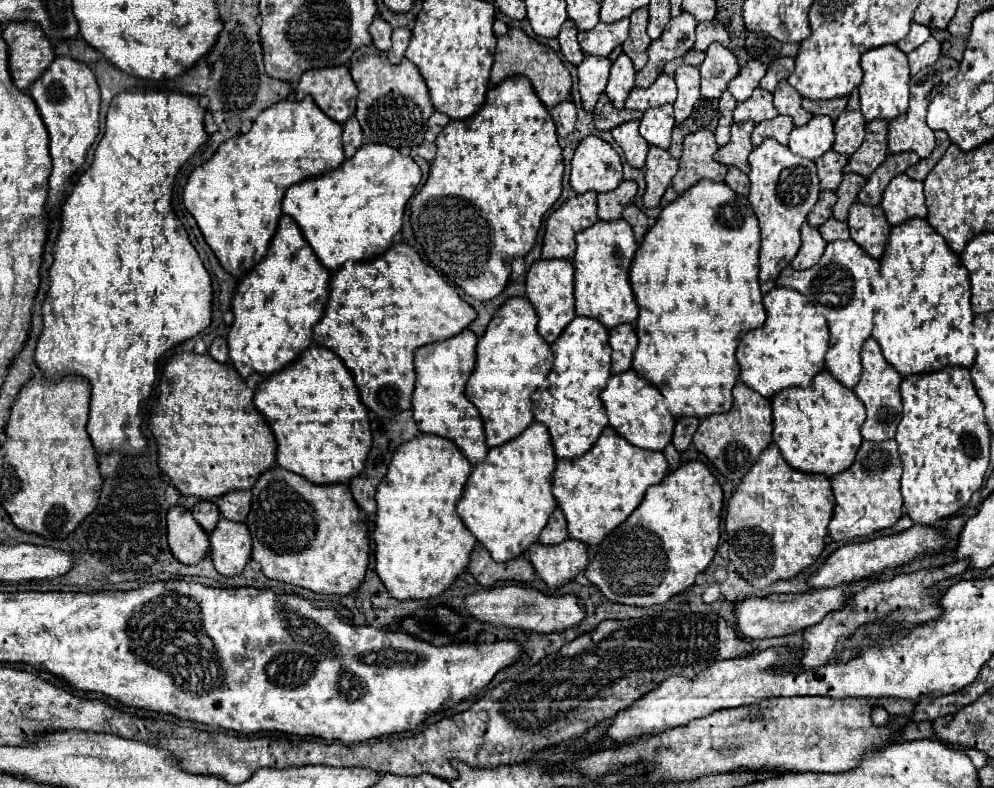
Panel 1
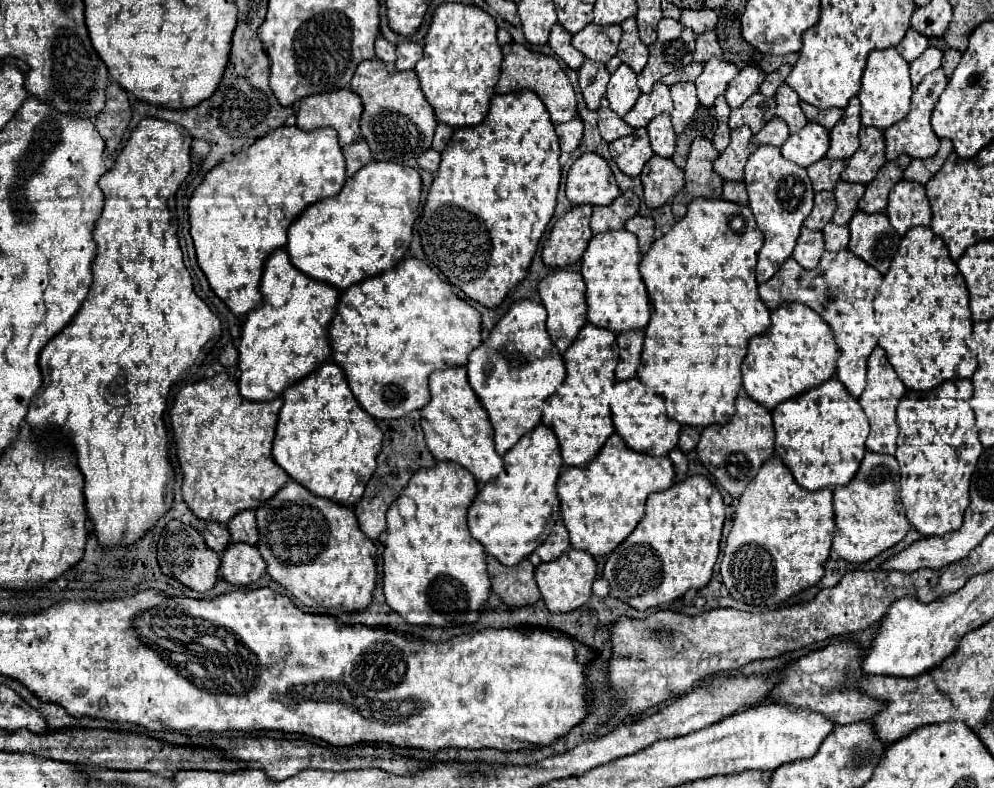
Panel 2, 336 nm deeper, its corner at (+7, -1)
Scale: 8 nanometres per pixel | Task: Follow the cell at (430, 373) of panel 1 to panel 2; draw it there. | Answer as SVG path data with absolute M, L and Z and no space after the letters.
M447 367L429 375L431 401L421 409L421 427L425 443L437 461L455 461L463 465L479 483L485 483L503 469L503 459L493 447L493 427L483 405L467 383L465 367Z

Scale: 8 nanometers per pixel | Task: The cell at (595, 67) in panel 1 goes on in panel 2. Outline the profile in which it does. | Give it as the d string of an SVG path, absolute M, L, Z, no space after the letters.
M585 59L579 69L579 87L583 93L583 99L589 109L597 109L601 97L605 95L605 87L609 83L609 71L603 63L593 63L591 59Z

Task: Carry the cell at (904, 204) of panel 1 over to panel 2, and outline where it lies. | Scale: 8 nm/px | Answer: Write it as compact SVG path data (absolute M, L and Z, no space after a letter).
M905 179L899 181L889 191L889 205L885 213L893 229L901 235L905 235L911 227L929 225L931 207L925 197L925 187L919 183L909 183Z

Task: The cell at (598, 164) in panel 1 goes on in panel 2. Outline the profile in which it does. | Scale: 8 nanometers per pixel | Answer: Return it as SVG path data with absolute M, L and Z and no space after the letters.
M585 153L571 165L565 191L573 205L609 205L619 197L613 171L609 163L597 153Z

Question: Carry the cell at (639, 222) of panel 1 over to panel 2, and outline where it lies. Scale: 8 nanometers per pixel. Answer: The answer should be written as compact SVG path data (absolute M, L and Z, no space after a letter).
M635 215L625 223L625 229L635 233L639 239L639 249L641 253L647 253L651 243L655 241L655 225L651 217L643 217L643 215Z

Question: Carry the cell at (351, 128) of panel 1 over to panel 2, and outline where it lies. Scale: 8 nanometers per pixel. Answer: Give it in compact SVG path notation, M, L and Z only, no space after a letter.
M359 137L359 141L355 141L353 145L343 149L345 161L347 161L347 175L355 175L363 165L367 165L371 161L371 153L367 147L367 141L363 137Z

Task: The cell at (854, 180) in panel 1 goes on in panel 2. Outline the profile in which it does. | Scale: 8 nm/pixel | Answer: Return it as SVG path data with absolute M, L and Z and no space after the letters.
M837 181L835 185L835 201L837 209L833 215L835 225L847 225L853 213L857 211L857 201L863 197L865 187L861 183L847 183L847 181Z

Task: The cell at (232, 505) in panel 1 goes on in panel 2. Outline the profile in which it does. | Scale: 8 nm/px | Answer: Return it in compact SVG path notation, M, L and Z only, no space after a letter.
M247 509L237 513L229 523L227 529L233 537L233 541L241 541L241 543L249 543L255 545L257 543L257 525L255 525L255 511Z

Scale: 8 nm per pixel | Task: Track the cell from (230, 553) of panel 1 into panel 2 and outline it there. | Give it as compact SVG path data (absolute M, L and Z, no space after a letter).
M231 543L221 555L221 575L233 585L249 585L265 573L265 561L255 545Z

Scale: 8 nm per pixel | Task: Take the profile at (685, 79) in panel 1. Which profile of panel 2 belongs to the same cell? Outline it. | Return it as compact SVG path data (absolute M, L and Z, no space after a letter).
M675 83L671 85L671 99L675 103L675 109L671 111L671 121L673 121L673 131L677 135L683 133L687 127L689 119L693 117L695 109L699 107L697 95L695 95L695 83Z

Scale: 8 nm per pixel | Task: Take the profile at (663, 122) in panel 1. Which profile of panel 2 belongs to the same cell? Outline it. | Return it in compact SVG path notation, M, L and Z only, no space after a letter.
M659 113L647 125L651 149L661 157L671 157L675 151L675 133L671 129L669 113Z

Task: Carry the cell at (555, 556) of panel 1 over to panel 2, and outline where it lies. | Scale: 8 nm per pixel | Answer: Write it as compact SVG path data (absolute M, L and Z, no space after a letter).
M569 547L561 557L541 563L535 569L535 581L539 585L539 591L545 599L547 609L553 613L567 613L583 607L591 597L591 583L595 581L595 577L597 577L595 559L589 553L577 551L573 547Z

